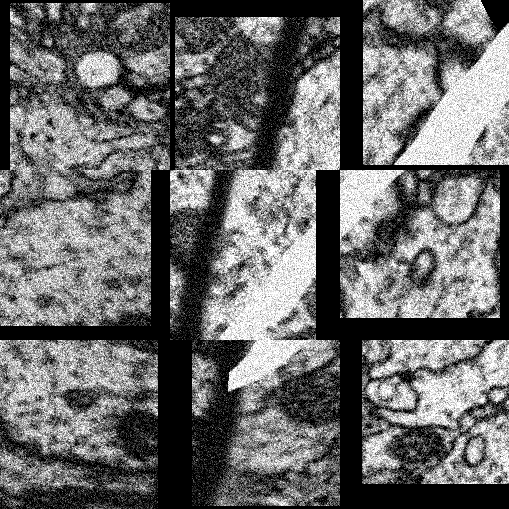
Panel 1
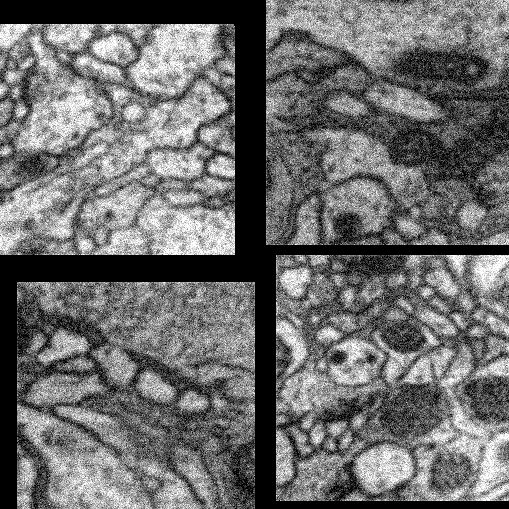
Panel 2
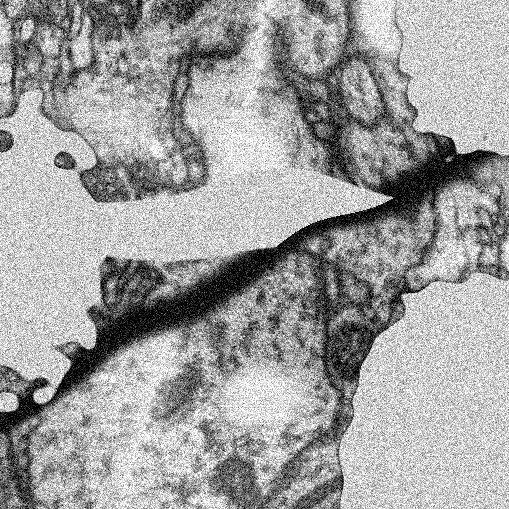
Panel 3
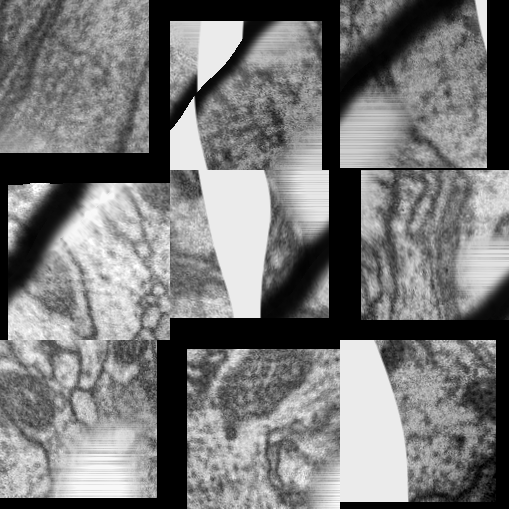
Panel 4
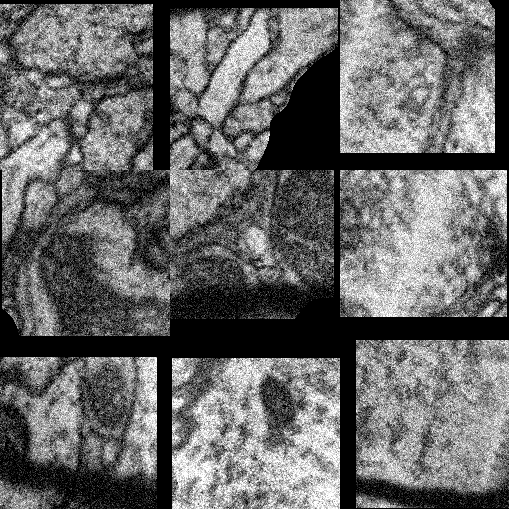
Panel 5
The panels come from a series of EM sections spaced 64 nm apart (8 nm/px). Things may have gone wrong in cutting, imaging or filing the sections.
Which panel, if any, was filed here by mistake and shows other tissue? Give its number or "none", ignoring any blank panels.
2

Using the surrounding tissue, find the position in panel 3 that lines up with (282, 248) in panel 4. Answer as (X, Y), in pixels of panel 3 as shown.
(322, 96)

